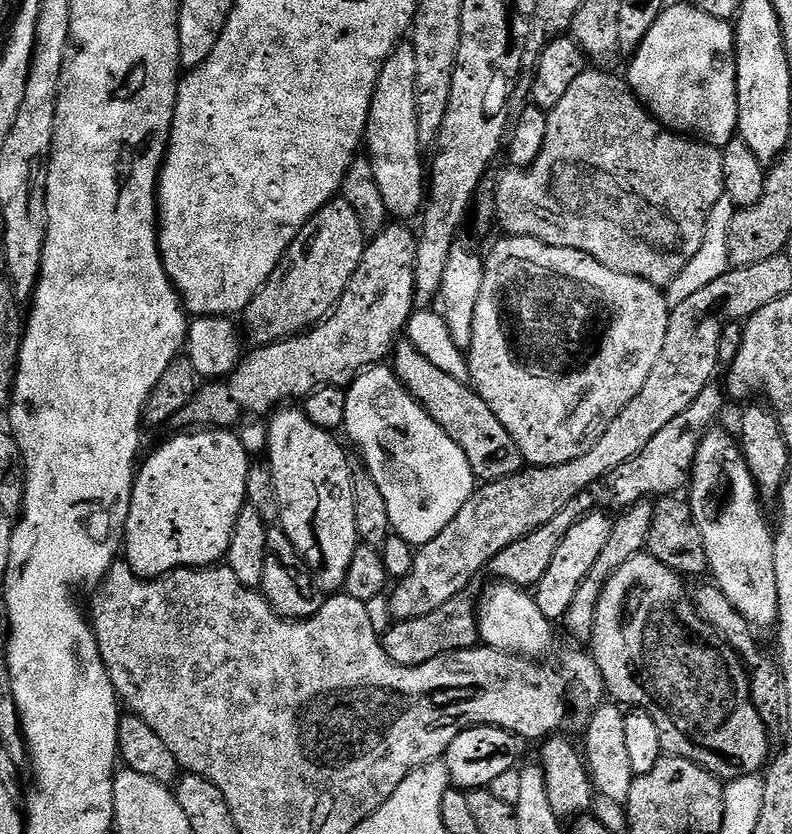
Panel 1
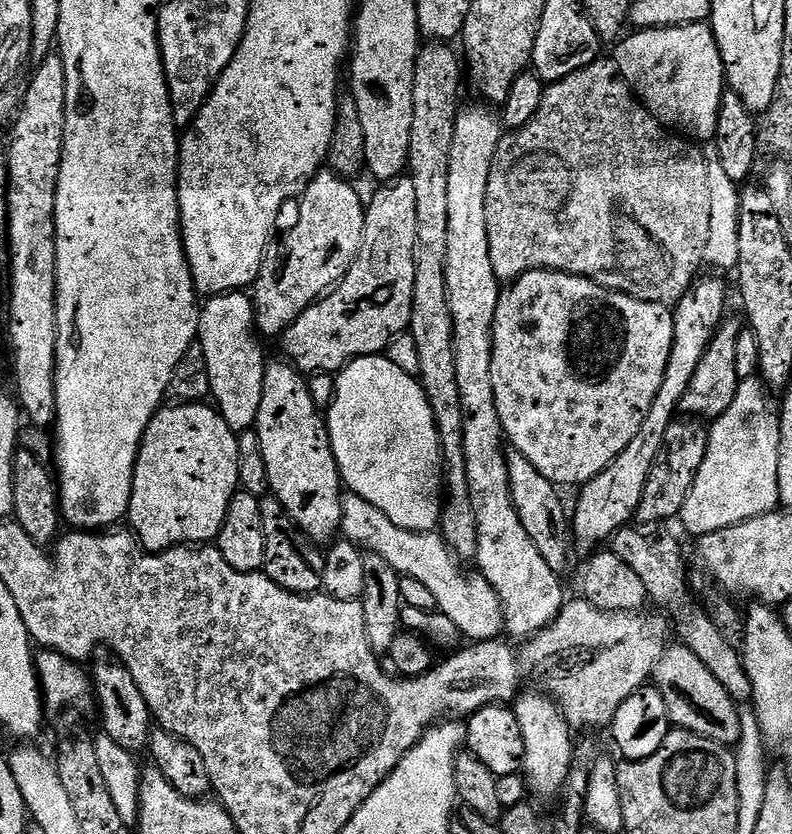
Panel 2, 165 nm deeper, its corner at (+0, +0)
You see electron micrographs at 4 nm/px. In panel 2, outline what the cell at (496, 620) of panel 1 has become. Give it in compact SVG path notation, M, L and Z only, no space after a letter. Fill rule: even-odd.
M345 495L342 499L342 522L340 532L343 539L355 544L364 552L373 552L386 558L390 566L400 576L409 576L427 586L430 594L434 594L437 609L458 626L461 637L469 641L497 639L505 631L504 607L500 605L494 586L486 577L464 572L459 559L454 555L448 543L439 531L411 532L402 530L402 526L394 526L378 506L370 506L360 496ZM460 563L460 564L459 564ZM501 632L501 633L500 633Z

